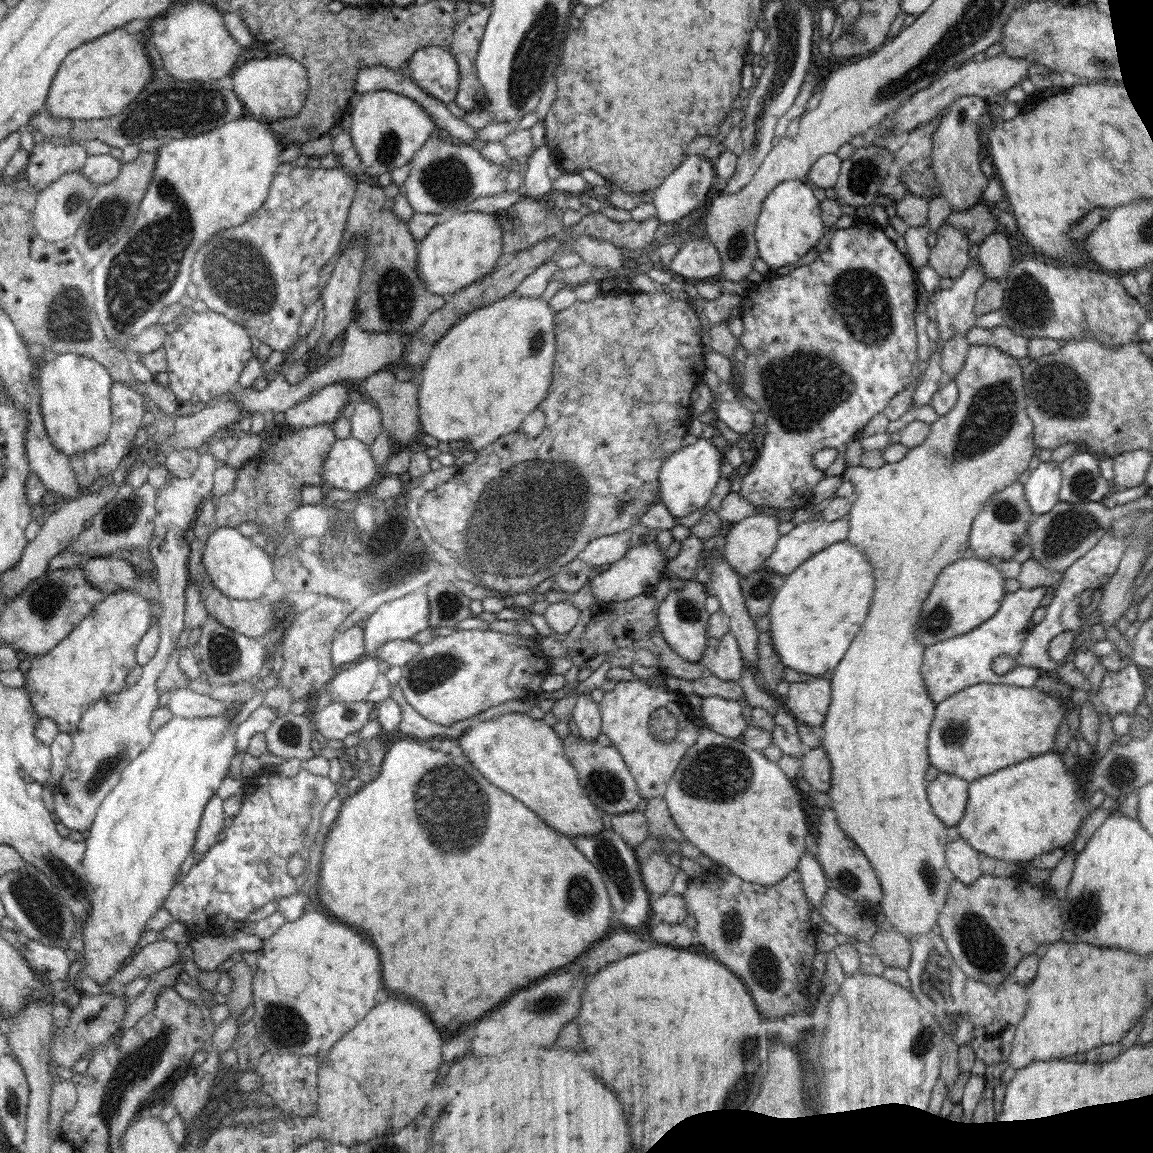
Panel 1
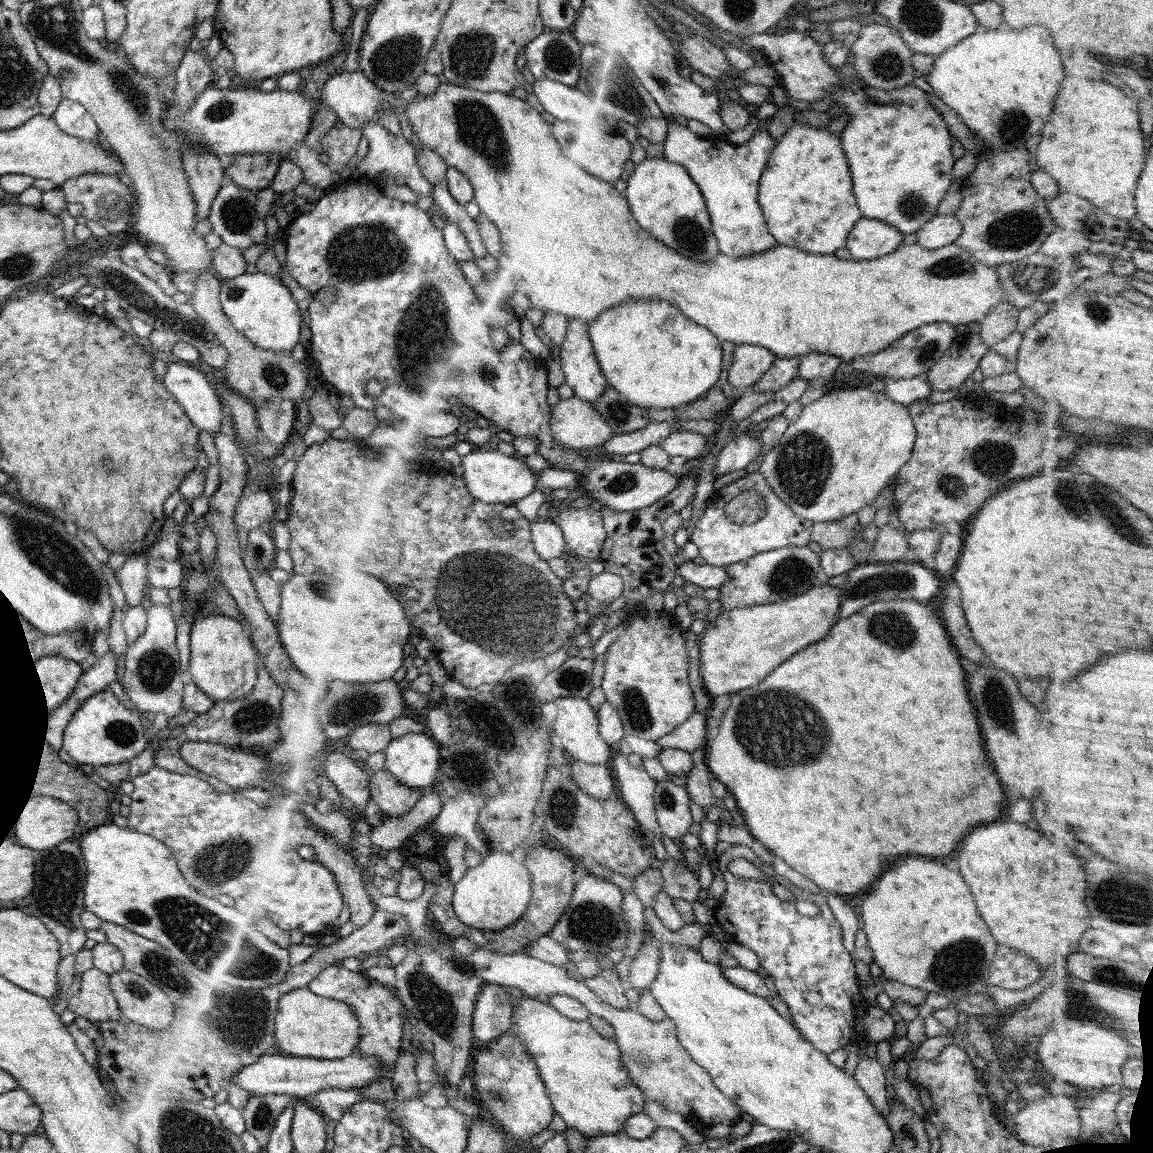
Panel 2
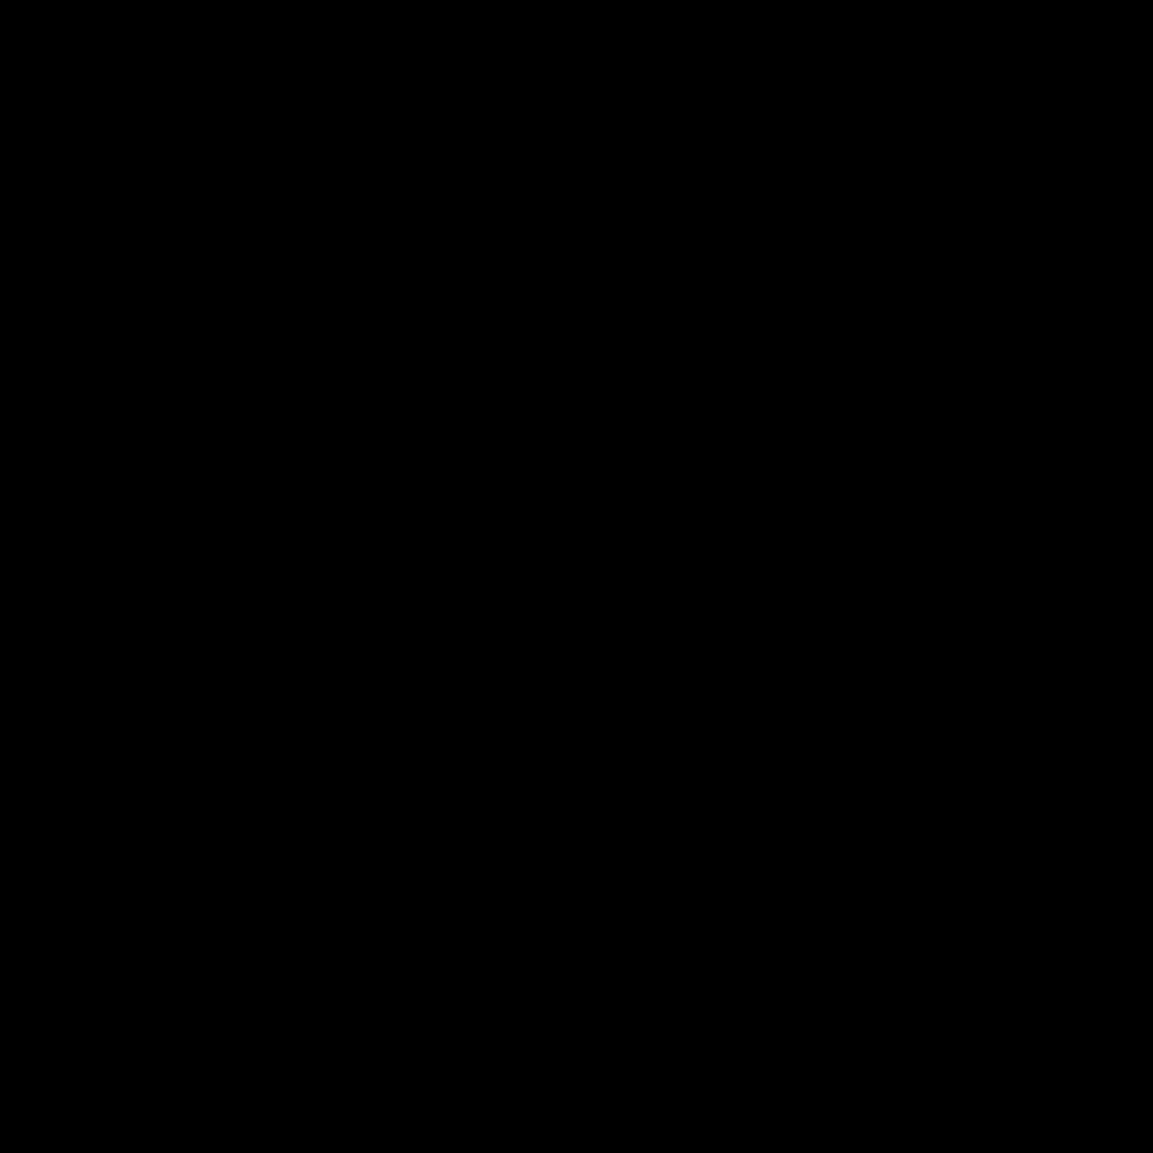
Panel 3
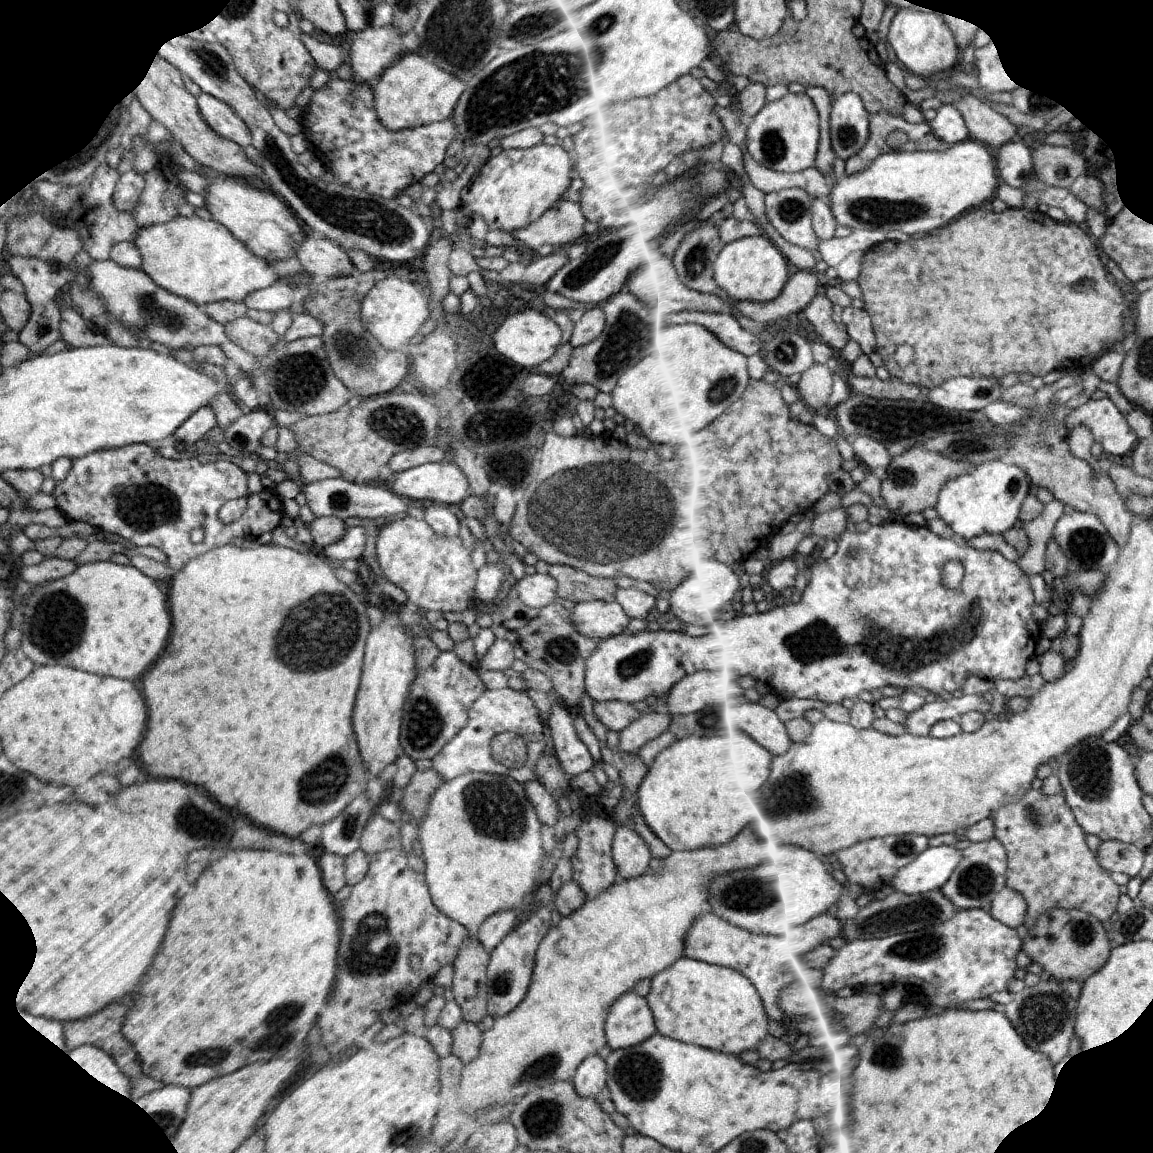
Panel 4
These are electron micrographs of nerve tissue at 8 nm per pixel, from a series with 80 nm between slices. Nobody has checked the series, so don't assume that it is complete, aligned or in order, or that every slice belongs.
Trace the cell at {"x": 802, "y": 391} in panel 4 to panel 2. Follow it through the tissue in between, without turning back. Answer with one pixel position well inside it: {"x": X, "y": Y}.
{"x": 252, "y": 512}

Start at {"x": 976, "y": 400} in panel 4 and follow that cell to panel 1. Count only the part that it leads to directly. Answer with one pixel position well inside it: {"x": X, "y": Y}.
{"x": 682, "y": 192}

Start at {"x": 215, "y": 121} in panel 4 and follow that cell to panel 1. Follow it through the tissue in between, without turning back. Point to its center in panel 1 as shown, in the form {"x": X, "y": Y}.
{"x": 5, "y": 517}

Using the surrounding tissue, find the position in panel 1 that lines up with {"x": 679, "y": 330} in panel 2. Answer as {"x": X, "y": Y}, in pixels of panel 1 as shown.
{"x": 842, "y": 628}

